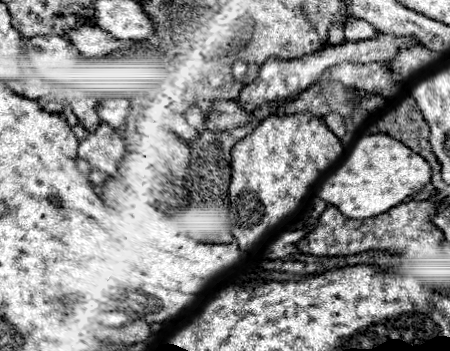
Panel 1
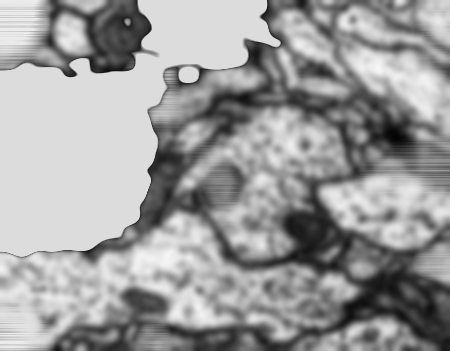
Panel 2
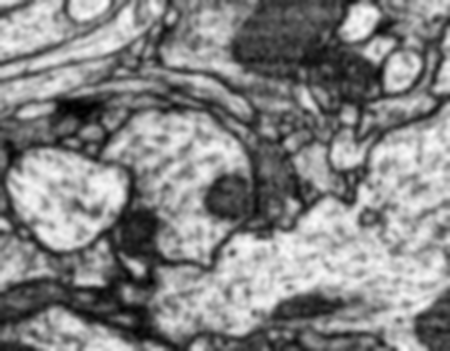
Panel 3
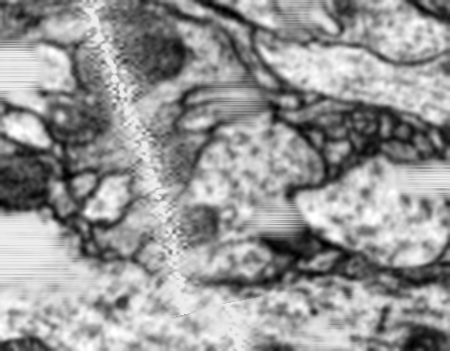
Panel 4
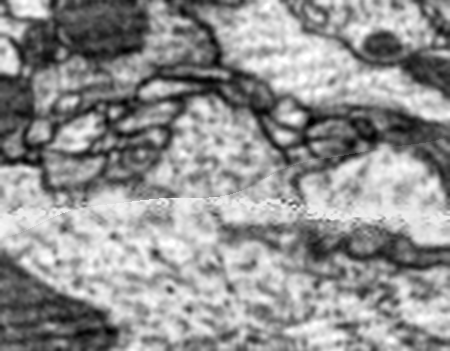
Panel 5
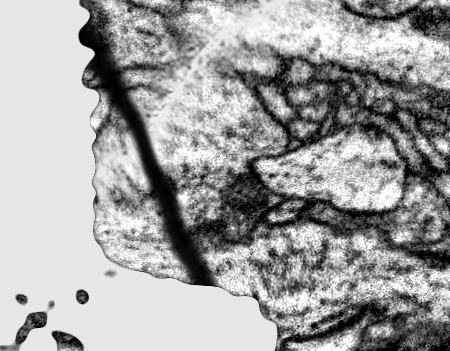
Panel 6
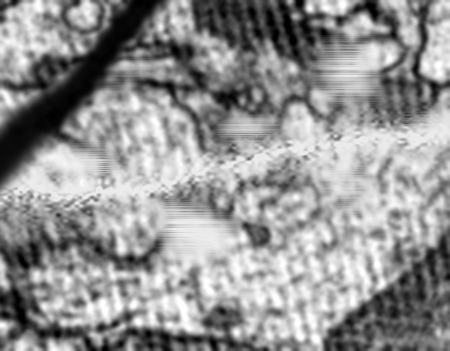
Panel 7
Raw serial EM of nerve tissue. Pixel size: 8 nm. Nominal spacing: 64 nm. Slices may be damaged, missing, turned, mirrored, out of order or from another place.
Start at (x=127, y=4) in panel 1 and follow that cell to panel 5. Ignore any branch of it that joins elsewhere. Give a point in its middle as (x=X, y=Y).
(x=28, y=0)

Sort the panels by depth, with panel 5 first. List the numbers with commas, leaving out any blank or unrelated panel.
5, 6, 4, 7, 2, 3, 1

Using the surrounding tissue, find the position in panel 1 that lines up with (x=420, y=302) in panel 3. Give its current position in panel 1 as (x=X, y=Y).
(x=23, y=307)

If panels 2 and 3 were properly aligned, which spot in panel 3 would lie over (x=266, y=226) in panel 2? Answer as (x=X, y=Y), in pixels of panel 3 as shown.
(x=178, y=227)

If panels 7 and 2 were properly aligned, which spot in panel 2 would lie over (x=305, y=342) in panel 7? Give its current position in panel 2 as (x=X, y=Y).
(x=78, y=314)

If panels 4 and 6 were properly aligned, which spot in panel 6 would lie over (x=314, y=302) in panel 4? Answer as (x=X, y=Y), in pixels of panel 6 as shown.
(x=247, y=277)

